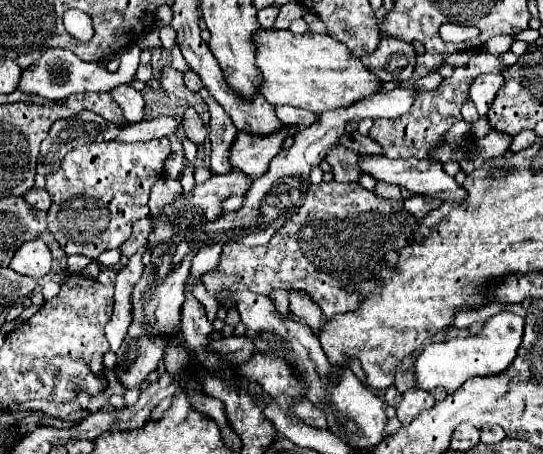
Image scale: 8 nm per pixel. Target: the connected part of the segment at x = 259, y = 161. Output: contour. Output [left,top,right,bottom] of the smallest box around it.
[231,126,299,178]

